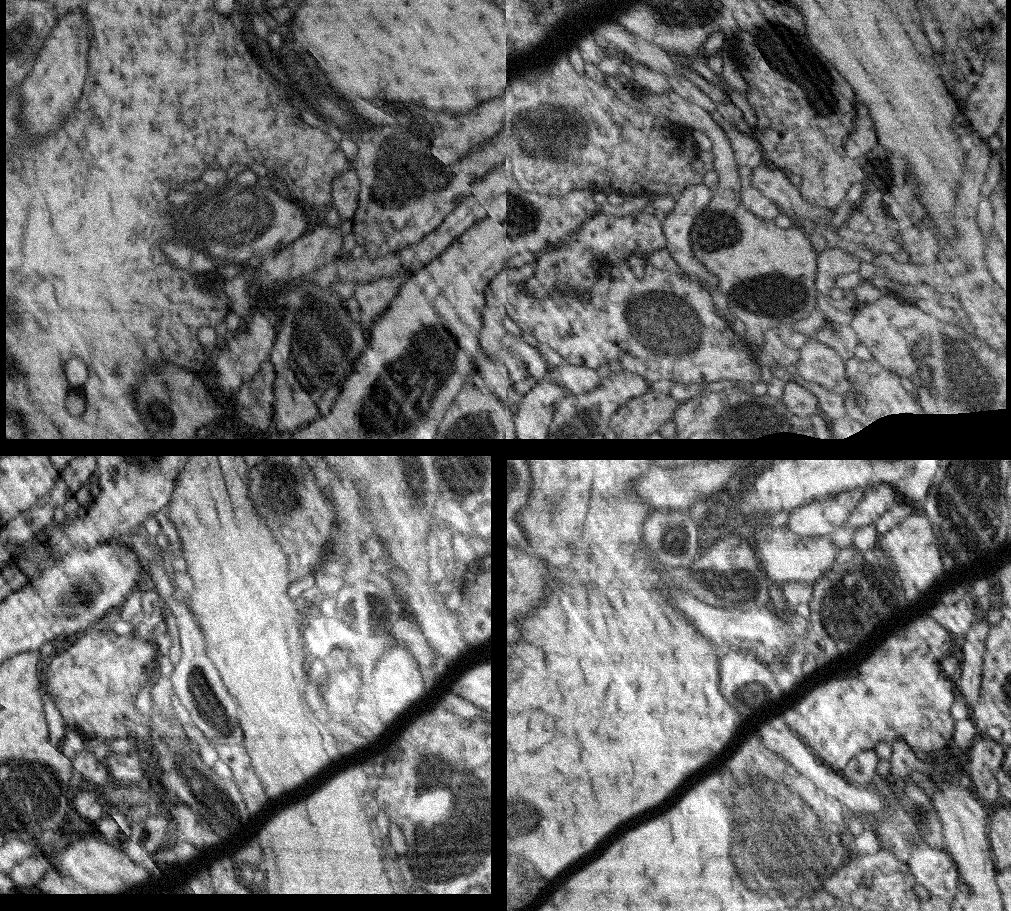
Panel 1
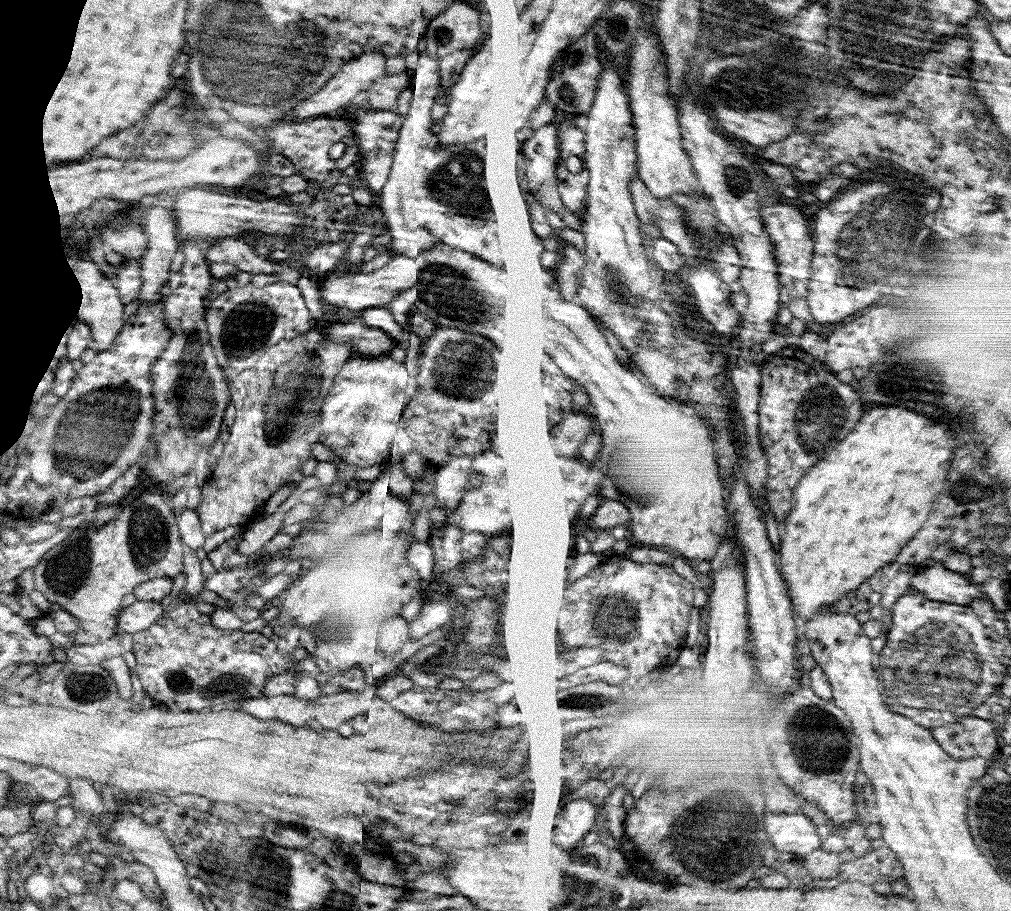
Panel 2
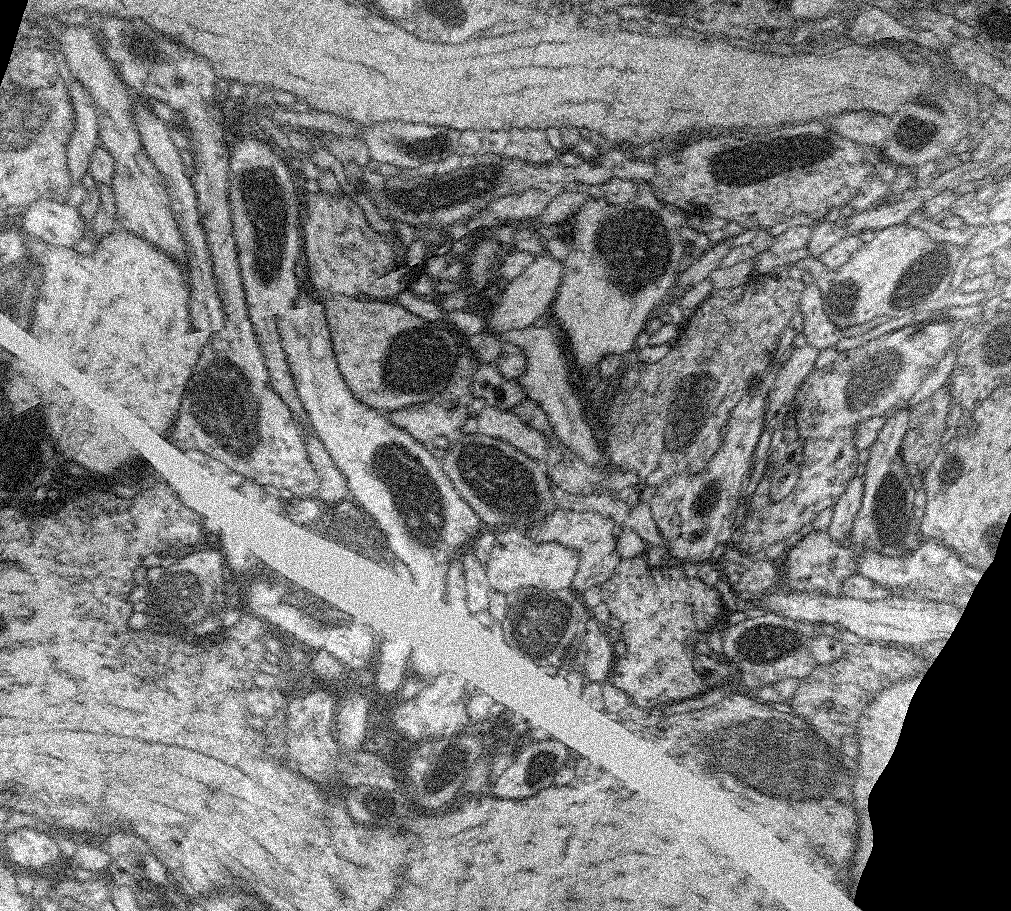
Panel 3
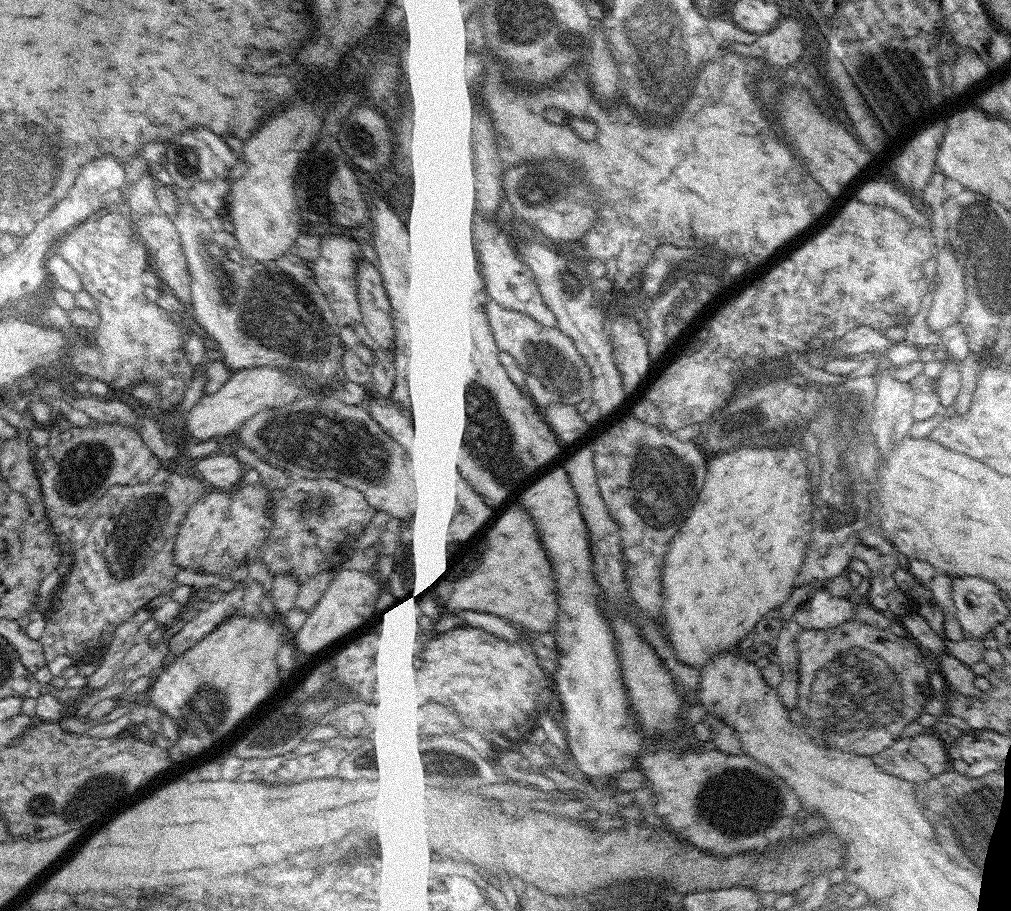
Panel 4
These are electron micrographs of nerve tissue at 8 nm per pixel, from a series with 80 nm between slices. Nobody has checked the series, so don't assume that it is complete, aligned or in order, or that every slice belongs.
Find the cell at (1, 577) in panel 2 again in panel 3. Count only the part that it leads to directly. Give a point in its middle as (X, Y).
(1010, 263)

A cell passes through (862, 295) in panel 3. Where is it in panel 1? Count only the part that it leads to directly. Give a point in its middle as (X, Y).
(769, 274)

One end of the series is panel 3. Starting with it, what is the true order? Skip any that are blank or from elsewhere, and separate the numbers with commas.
3, 1, 4, 2

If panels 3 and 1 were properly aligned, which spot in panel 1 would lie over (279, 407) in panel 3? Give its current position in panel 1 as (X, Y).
(441, 219)

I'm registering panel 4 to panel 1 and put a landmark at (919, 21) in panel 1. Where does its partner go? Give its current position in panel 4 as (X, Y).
(66, 890)

